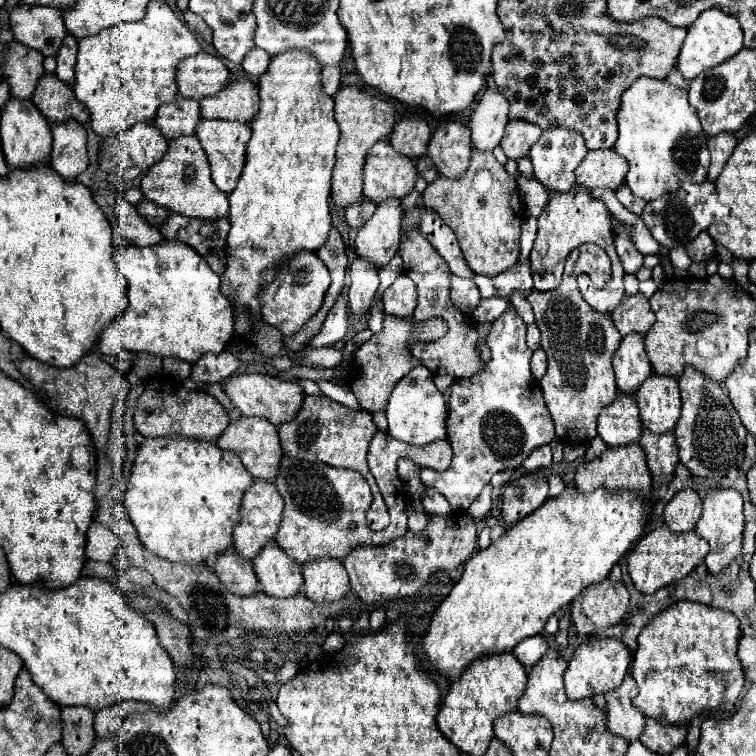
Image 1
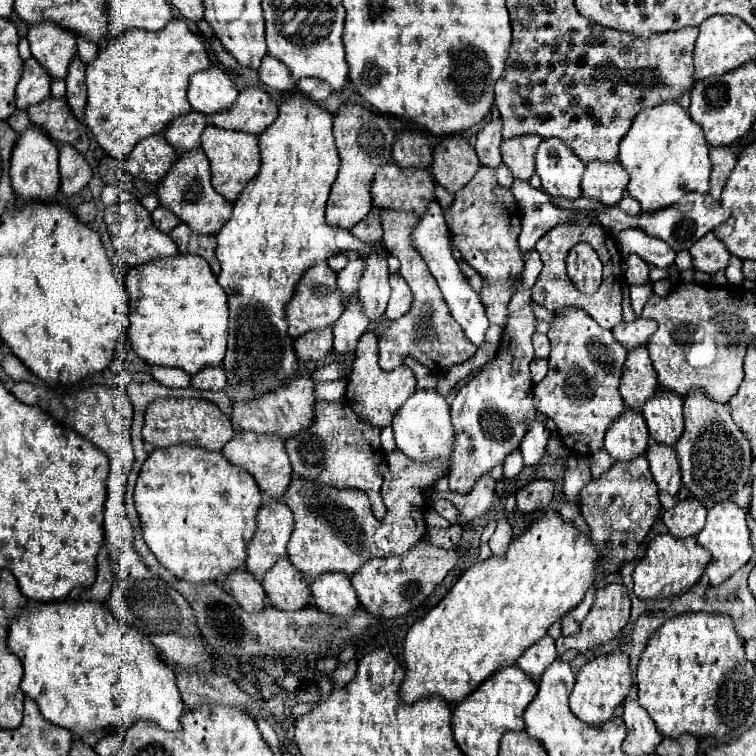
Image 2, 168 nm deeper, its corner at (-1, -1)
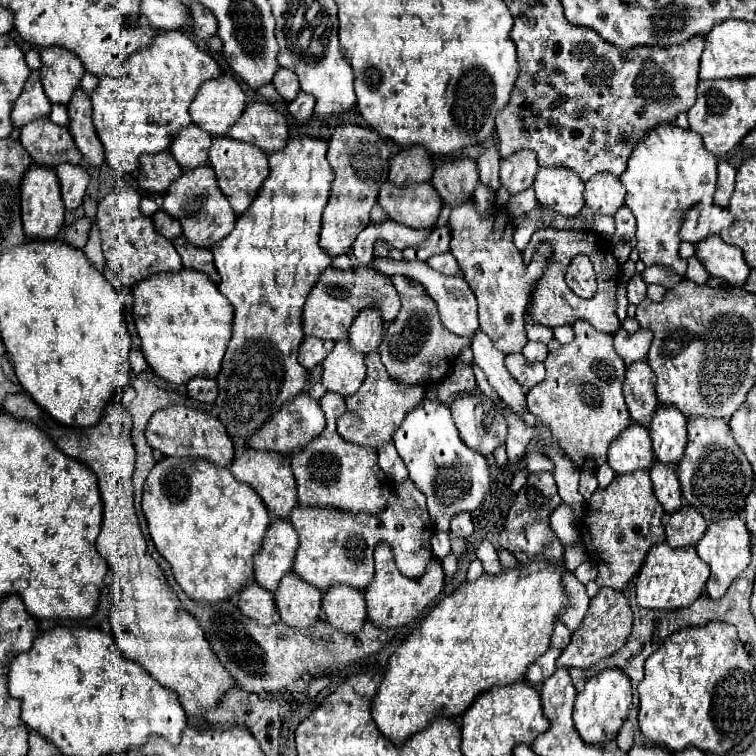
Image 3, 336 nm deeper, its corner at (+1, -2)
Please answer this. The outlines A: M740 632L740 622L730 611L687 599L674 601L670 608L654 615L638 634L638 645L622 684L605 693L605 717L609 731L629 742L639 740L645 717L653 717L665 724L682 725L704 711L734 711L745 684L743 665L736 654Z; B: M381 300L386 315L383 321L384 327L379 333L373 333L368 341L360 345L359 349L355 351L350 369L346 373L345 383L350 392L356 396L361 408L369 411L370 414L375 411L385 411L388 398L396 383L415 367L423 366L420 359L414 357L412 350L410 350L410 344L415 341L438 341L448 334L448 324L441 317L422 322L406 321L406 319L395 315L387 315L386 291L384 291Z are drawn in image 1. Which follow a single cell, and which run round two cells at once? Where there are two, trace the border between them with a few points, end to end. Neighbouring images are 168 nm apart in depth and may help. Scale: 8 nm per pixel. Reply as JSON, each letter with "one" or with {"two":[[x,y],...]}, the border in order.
{"A":{"two":[[629,672],[637,685],[632,703],[645,716]]},"B":"one"}

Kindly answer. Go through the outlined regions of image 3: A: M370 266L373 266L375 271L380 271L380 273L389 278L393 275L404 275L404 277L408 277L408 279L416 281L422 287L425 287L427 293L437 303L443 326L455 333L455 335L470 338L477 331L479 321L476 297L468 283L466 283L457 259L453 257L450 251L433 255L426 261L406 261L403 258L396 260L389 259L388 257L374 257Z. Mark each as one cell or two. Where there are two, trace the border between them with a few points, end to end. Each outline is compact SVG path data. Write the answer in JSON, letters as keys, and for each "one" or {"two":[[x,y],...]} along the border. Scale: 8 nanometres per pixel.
{"A":{"two":[[426,260],[429,266],[444,274],[458,275],[461,273]]}}

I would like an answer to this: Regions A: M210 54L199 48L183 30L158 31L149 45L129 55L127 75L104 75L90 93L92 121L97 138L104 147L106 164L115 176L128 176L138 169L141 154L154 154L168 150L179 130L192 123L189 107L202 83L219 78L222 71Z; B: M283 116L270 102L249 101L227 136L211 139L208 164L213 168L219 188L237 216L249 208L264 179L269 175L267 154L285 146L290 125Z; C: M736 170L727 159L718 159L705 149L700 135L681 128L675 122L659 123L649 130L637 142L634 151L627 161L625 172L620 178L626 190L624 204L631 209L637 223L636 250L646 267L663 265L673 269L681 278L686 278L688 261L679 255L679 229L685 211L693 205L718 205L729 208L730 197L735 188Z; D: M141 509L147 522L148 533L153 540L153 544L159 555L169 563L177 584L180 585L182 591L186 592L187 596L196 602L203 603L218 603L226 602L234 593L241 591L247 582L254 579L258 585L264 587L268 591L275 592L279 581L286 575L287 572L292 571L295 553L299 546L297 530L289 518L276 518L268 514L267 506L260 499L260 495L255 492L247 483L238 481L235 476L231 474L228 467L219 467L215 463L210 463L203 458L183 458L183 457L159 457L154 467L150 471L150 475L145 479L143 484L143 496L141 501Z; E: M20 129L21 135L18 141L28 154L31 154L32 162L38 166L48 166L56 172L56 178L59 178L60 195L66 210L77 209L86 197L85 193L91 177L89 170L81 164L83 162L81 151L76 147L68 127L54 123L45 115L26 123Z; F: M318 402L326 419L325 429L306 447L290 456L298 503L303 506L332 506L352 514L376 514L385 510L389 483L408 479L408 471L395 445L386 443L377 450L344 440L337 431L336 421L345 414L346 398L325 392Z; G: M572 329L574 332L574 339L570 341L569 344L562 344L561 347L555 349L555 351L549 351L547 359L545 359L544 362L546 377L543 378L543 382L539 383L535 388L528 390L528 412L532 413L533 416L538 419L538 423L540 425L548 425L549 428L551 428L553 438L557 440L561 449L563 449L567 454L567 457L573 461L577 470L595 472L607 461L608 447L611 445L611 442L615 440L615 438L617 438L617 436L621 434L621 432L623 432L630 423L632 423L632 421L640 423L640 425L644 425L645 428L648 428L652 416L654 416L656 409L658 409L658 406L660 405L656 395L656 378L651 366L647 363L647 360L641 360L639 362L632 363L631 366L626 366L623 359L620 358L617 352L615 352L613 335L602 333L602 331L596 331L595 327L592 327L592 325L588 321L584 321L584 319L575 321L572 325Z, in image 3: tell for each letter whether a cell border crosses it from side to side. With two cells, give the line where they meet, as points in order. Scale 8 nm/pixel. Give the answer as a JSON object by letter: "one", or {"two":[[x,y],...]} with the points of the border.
{"A":"one","B":{"two":[[227,136],[252,143],[266,154]]},"C":{"two":[[719,159],[716,163],[716,180],[712,197],[715,204]]},"D":{"two":[[271,516],[262,543],[253,555],[253,578]]},"E":{"two":[[80,163],[75,165],[71,162],[63,162],[52,168]]},"F":{"two":[[378,450],[378,466],[389,482]]},"G":{"two":[[626,366],[621,388],[624,403],[632,420]]}}

